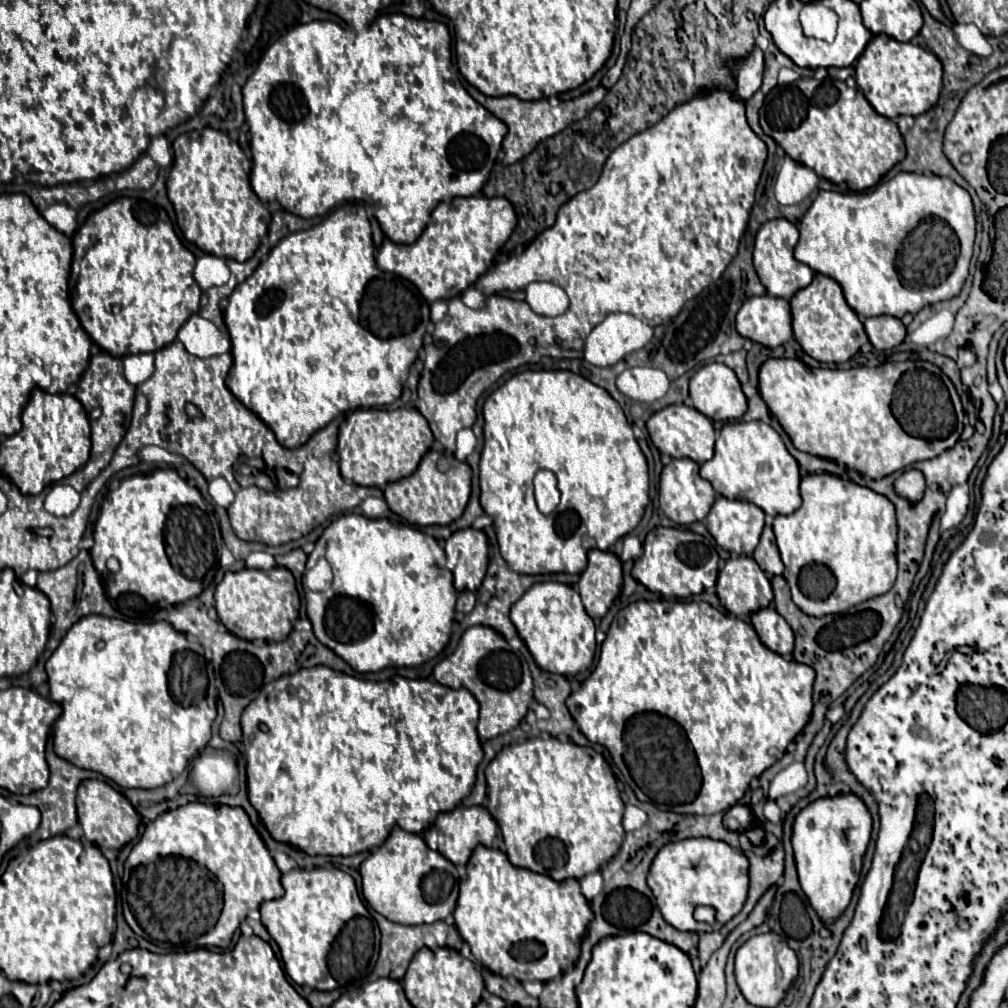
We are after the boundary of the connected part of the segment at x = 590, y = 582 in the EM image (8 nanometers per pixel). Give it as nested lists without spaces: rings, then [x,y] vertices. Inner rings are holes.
[[[591,549],[589,565],[577,583],[585,611],[597,619],[605,617],[623,585],[621,561],[611,551]]]

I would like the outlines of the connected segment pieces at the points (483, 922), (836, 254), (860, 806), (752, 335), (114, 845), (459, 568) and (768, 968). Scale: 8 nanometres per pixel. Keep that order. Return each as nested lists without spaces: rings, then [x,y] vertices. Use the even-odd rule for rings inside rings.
[[[481,845],[475,847],[467,863],[465,879],[459,883],[459,899],[453,917],[459,935],[467,941],[475,959],[483,963],[489,971],[501,977],[515,977],[519,981],[551,981],[579,959],[581,939],[589,921],[593,919],[593,911],[587,899],[583,897],[577,879],[563,879],[557,883],[549,875],[515,867],[503,851]],[[521,941],[537,941],[543,945],[545,953],[537,959],[531,959],[525,953],[511,953],[513,945],[519,945]]]
[[[903,171],[897,173],[893,179],[883,181],[861,193],[843,195],[837,191],[819,191],[817,199],[807,209],[805,217],[799,221],[799,233],[801,237],[797,243],[795,259],[809,265],[817,273],[835,279],[841,285],[843,293],[847,295],[845,299],[849,307],[857,315],[861,317],[891,315],[901,319],[905,313],[917,315],[925,305],[953,299],[961,293],[973,257],[977,217],[971,195],[967,193],[967,189],[959,187],[951,177]]]
[[[855,793],[821,797],[795,815],[791,843],[799,883],[811,907],[817,911],[817,915],[821,915],[823,923],[833,923],[851,901],[853,889],[859,881],[863,855],[871,839],[871,825],[871,813]]]
[[[761,295],[747,299],[737,311],[735,329],[741,337],[765,347],[779,347],[793,337],[789,301]]]
[[[85,779],[81,781],[76,795],[77,815],[79,815],[79,825],[83,827],[85,837],[95,843],[97,847],[107,847],[107,849],[121,849],[125,843],[137,837],[137,827],[139,827],[139,815],[133,809],[133,805],[127,801],[125,795],[115,791],[111,785],[99,779]]]
[[[467,527],[455,531],[443,548],[446,554],[444,567],[453,573],[457,591],[477,591],[489,561],[489,545],[483,531]]]
[[[775,931],[753,935],[737,949],[737,955],[735,955],[735,977],[737,977],[739,989],[749,1003],[759,1007],[775,1007],[783,999],[785,989],[797,977],[797,971],[799,971],[797,953]]]

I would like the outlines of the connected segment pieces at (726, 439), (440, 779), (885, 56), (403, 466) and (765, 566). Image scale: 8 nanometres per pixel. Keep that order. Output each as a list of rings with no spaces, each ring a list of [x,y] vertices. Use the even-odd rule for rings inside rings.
[[[763,421],[725,423],[717,437],[713,459],[701,465],[701,477],[723,497],[755,503],[771,517],[789,515],[801,507],[799,465],[785,449],[779,433]]]
[[[315,665],[311,669],[301,669],[293,675],[283,675],[273,683],[261,689],[261,695],[249,703],[249,707],[241,715],[241,728],[245,759],[247,759],[247,789],[249,801],[263,819],[267,831],[275,841],[293,845],[307,855],[355,855],[361,851],[371,851],[379,847],[391,829],[399,825],[409,833],[421,833],[433,819],[437,811],[451,811],[463,797],[467,797],[475,783],[477,765],[483,759],[483,749],[477,735],[477,717],[479,703],[467,689],[449,689],[441,683],[431,683],[425,679],[398,678],[398,684],[393,681],[365,681],[341,671],[333,671],[325,665]],[[259,725],[267,725],[267,731],[261,731]]]
[[[875,35],[861,59],[855,65],[855,79],[871,107],[889,119],[895,119],[899,115],[921,115],[929,111],[941,91],[943,69],[937,55],[933,55],[929,49],[913,45],[913,43],[901,43],[887,35]]]
[[[357,409],[339,427],[337,453],[341,457],[341,475],[357,485],[383,487],[411,475],[431,445],[429,423],[417,409]]]
[[[765,525],[763,533],[761,533],[761,541],[759,541],[759,545],[753,553],[753,559],[759,563],[759,567],[765,573],[771,573],[771,575],[781,575],[783,573],[783,561],[779,557],[771,525]]]

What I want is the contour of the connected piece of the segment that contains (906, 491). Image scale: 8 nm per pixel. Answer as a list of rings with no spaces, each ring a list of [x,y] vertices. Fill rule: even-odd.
[[[911,469],[911,471],[905,471],[897,481],[895,481],[895,491],[909,499],[911,503],[919,501],[923,497],[923,491],[925,491],[925,479],[923,479],[923,473],[917,471],[917,469]]]

